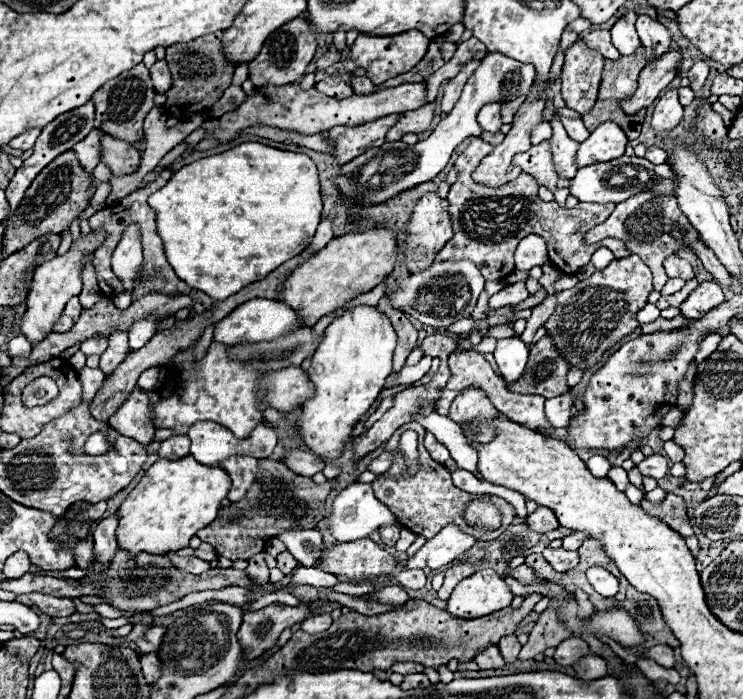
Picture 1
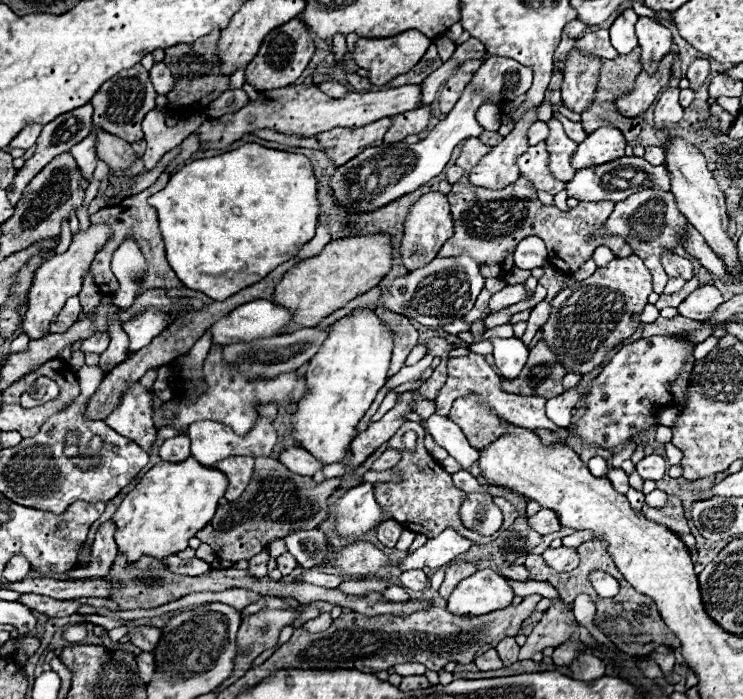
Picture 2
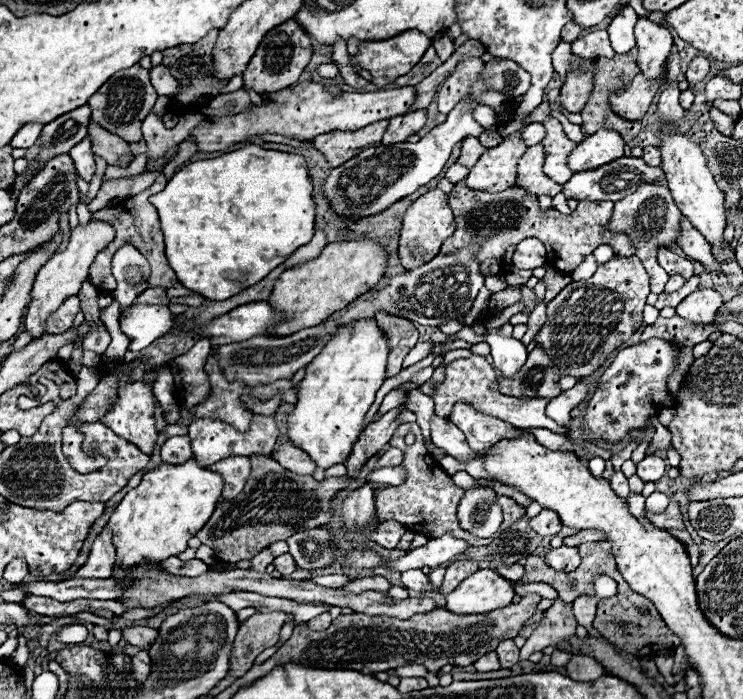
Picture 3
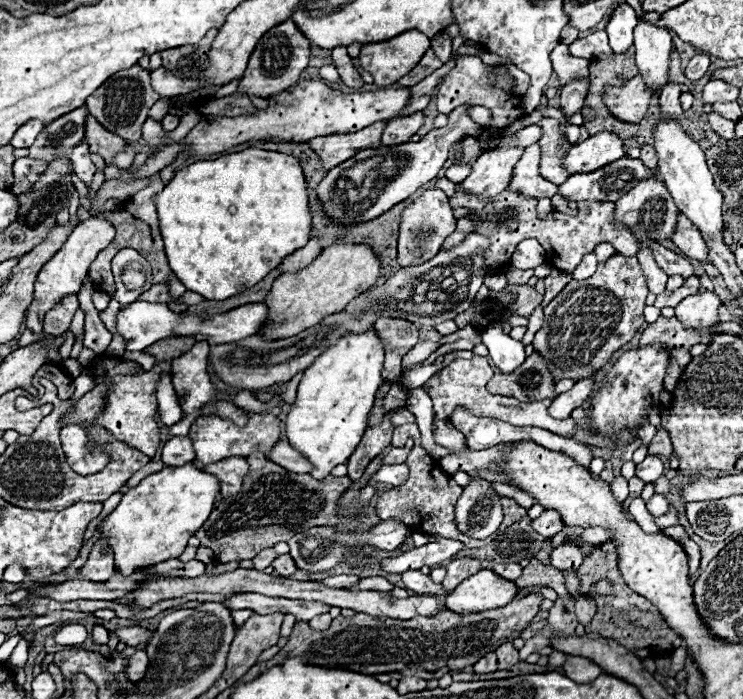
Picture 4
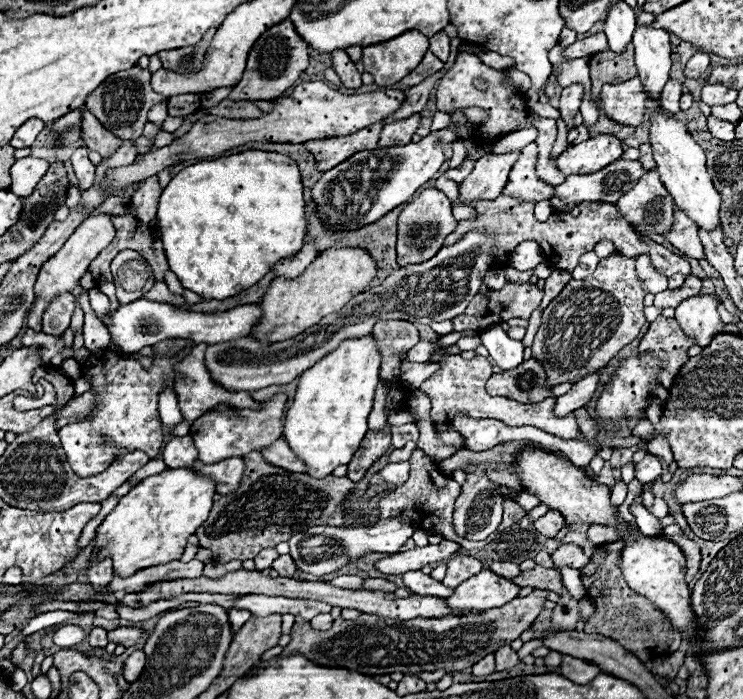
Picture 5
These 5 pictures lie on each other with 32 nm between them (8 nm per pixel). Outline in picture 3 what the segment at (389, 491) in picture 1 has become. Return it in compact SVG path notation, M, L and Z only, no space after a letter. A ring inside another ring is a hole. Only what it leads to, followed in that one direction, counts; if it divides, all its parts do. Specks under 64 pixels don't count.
M406 422L400 424L402 432L414 432L416 434L416 442L412 448L406 450L404 454L404 462L400 464L402 468L406 468L406 480L400 486L382 486L376 492L376 506L378 512L382 514L382 520L396 520L400 524L404 524L408 530L418 532L418 534L426 534L430 538L436 538L438 534L444 532L454 532L458 538L470 542L470 546L486 546L498 537L499 533L503 532L512 524L516 522L520 516L525 515L525 509L519 506L513 499L506 496L498 496L496 503L503 512L503 522L499 528L499 532L493 534L489 538L476 538L470 532L460 528L460 522L456 520L456 502L462 500L464 490L458 488L452 478L440 468L440 464L428 454L426 446L424 446L424 438L422 438L422 430L416 422Z

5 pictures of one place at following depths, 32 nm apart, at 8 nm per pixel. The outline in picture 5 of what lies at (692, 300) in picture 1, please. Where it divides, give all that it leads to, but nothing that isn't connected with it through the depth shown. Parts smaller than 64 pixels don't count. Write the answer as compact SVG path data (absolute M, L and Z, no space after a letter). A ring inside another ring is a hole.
M698 294L686 298L676 306L676 318L686 334L696 338L698 346L708 346L712 336L722 332L722 322L718 316L718 300L714 294Z

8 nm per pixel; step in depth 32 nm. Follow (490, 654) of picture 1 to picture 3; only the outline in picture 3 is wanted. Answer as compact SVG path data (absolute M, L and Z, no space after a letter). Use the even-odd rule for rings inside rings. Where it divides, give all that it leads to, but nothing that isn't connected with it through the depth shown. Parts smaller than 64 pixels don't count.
M490 650L490 652L486 652L484 656L480 656L480 658L474 662L474 666L476 666L478 672L492 672L492 670L498 670L498 668L500 668L500 660L498 660L496 652Z

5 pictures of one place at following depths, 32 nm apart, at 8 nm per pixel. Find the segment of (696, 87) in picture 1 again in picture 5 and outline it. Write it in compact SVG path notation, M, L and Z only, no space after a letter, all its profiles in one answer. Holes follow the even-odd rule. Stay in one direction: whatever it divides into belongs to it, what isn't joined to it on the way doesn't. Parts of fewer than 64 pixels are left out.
M696 52L696 54L688 60L688 64L686 64L686 68L684 68L686 78L692 78L692 80L700 78L700 76L708 70L708 64L710 64L708 54L706 54L706 52Z

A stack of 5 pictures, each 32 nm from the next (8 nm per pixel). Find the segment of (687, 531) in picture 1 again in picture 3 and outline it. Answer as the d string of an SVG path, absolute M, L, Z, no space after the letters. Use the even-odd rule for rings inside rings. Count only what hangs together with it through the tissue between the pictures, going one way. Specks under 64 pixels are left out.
M670 500L668 508L660 514L654 514L650 510L646 510L646 516L650 522L654 522L656 526L664 526L664 528L678 528L678 530L686 530L684 520L682 520L682 512L676 500Z

